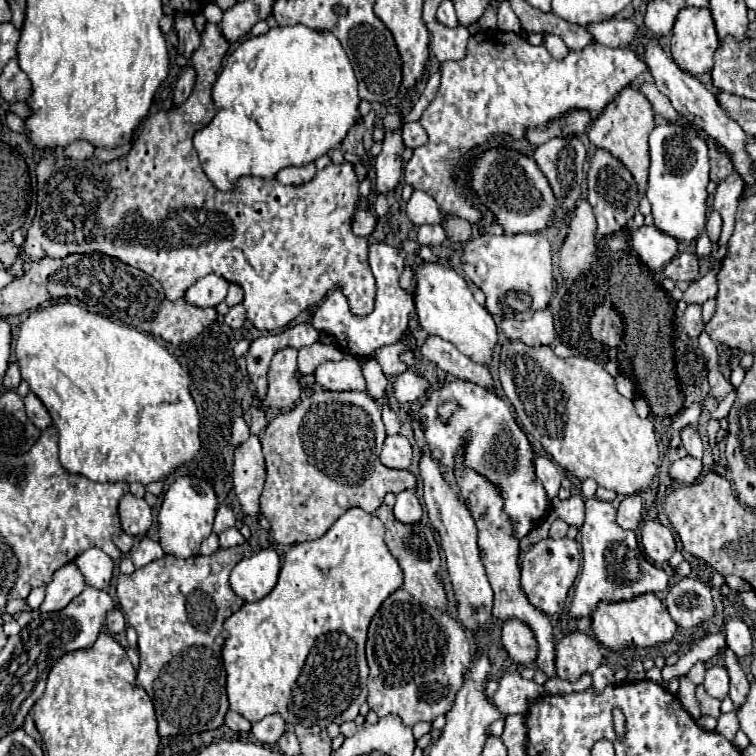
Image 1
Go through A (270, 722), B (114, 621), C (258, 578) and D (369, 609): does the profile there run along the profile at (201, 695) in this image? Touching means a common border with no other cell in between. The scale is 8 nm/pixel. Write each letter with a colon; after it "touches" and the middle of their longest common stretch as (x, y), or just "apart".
A: apart
B: touches (123, 614)
C: touches (229, 577)
D: touches (221, 654)

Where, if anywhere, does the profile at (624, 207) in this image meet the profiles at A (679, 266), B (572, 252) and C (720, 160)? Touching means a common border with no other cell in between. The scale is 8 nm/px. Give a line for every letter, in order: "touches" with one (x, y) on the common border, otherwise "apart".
A: apart
B: touches (594, 217)
C: apart

